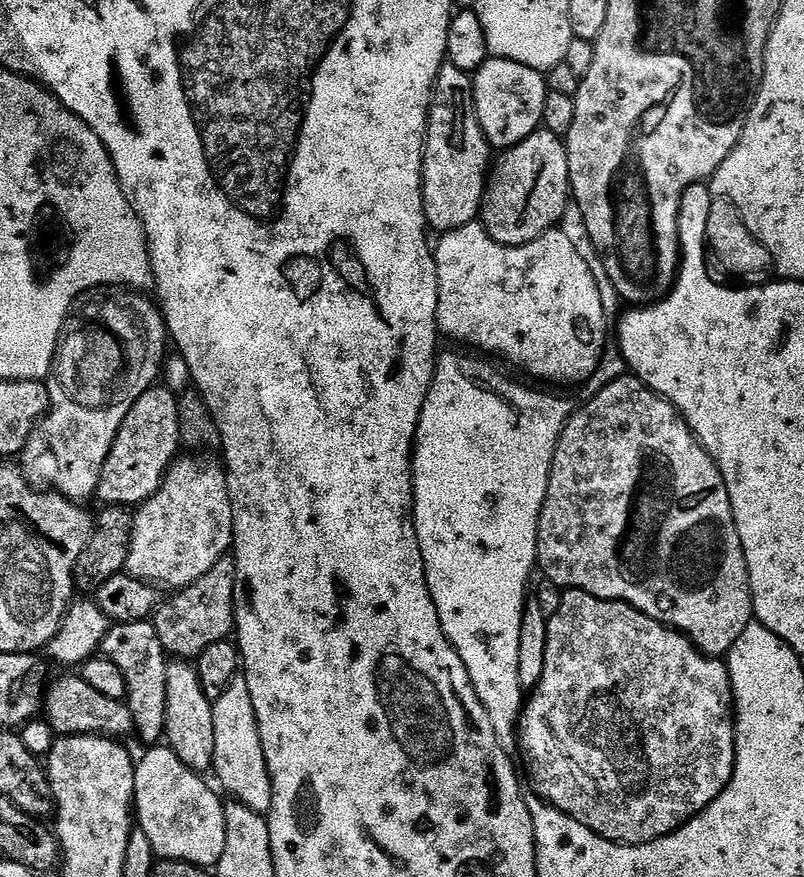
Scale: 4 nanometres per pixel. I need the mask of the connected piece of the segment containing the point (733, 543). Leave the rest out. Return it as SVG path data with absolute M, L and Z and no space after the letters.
M631 374L610 382L592 400L586 400L570 419L563 421L564 429L558 432L560 441L554 450L554 462L548 479L546 502L542 506L538 526L536 563L543 579L554 582L562 590L575 590L594 594L603 600L620 600L642 614L654 618L684 633L705 656L727 657L728 651L738 642L738 634L753 623L752 583L746 566L746 554L738 538L734 514L730 506L730 494L720 473L720 467L712 461L712 455L704 449L692 433L680 411L657 392L651 392L641 380Z

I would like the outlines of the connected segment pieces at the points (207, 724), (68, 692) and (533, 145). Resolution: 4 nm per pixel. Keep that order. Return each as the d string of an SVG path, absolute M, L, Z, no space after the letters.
M188 662L169 663L166 670L166 726L164 740L167 747L190 770L201 774L213 771L214 758L214 710L213 701L202 694L202 684L195 667Z
M79 674L60 676L47 685L46 695L42 701L42 716L48 719L48 724L57 733L57 737L65 736L107 736L109 738L124 738L132 736L134 729L130 710L124 700L106 698L98 694Z
M537 130L525 140L507 149L500 161L495 161L484 190L482 223L494 242L509 248L537 240L544 232L551 232L561 223L563 214L570 207L570 166L565 141L547 130Z

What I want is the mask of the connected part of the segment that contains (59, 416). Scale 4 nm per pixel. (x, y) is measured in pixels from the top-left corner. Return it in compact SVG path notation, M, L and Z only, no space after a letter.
M58 356L52 360L52 371L46 380L48 411L30 434L18 457L18 464L33 489L47 490L68 500L88 502L84 500L96 496L102 466L110 454L114 438L126 414L130 414L134 402L138 402L140 396L131 396L129 400L112 400L112 404L82 404L61 380L61 361L62 358Z

